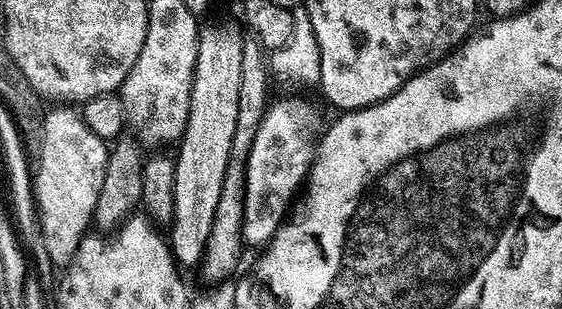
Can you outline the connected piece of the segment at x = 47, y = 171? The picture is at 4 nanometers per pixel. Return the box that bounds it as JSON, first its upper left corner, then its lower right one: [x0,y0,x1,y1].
[33,104,107,267]

